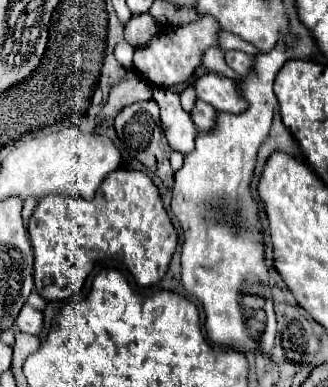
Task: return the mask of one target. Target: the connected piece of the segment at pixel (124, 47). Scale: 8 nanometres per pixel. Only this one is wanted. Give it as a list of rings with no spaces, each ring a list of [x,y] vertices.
[[[120,42],[114,48],[114,56],[122,66],[132,66],[132,56],[134,56],[134,48],[128,42]]]

